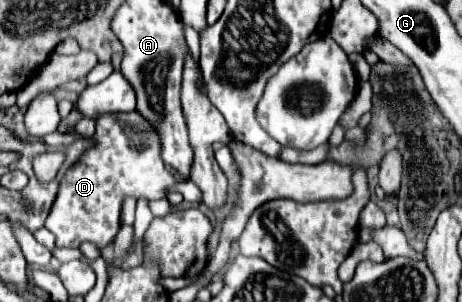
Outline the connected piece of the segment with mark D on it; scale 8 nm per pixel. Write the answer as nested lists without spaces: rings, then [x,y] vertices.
[[[135,111],[105,113],[105,117],[95,117],[95,123],[97,123],[97,131],[91,137],[93,147],[89,147],[85,151],[85,155],[81,155],[81,161],[77,161],[77,165],[73,165],[69,169],[69,173],[65,173],[65,177],[61,179],[57,199],[45,221],[45,227],[57,239],[57,247],[79,247],[83,241],[91,241],[99,249],[103,249],[105,245],[109,245],[115,239],[115,235],[121,227],[121,221],[119,221],[121,203],[117,205],[117,195],[119,195],[119,201],[123,197],[163,199],[165,189],[175,183],[175,181],[167,181],[167,171],[161,161],[161,141],[157,137],[157,133],[151,131],[149,121],[145,121],[145,117],[141,117],[141,113],[135,113]]]

